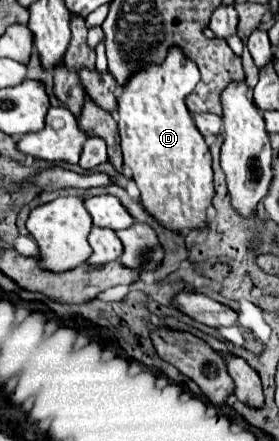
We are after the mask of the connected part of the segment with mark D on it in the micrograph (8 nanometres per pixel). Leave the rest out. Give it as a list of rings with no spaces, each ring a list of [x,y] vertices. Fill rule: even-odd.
[[[171,48],[163,64],[151,64],[151,68],[135,72],[135,76],[119,88],[117,96],[117,124],[125,166],[137,182],[141,204],[163,226],[175,232],[205,228],[205,210],[215,192],[209,146],[185,106],[185,98],[197,84],[199,70],[195,62],[187,60],[181,48]]]

